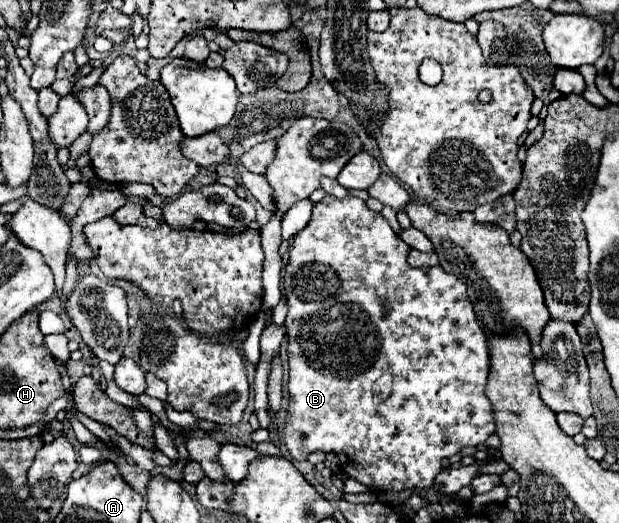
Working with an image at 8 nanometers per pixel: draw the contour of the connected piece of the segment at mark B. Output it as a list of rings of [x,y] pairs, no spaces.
[[[326,195],[320,203],[314,205],[310,223],[296,233],[292,247],[288,251],[288,265],[284,269],[282,289],[288,299],[288,315],[286,315],[286,331],[288,331],[288,363],[290,363],[290,377],[288,377],[288,417],[284,429],[284,443],[290,451],[292,459],[306,461],[312,451],[324,453],[338,453],[342,471],[360,481],[366,487],[378,487],[382,491],[402,491],[412,487],[430,487],[434,477],[442,471],[442,459],[458,453],[462,447],[484,443],[496,429],[494,425],[494,411],[490,399],[486,397],[486,379],[490,373],[490,347],[484,329],[480,327],[478,319],[474,317],[474,309],[470,305],[466,285],[446,273],[440,265],[436,267],[420,267],[414,269],[408,265],[406,257],[410,247],[392,231],[388,221],[366,207],[366,203],[358,197],[344,197],[336,199],[334,195]]]

